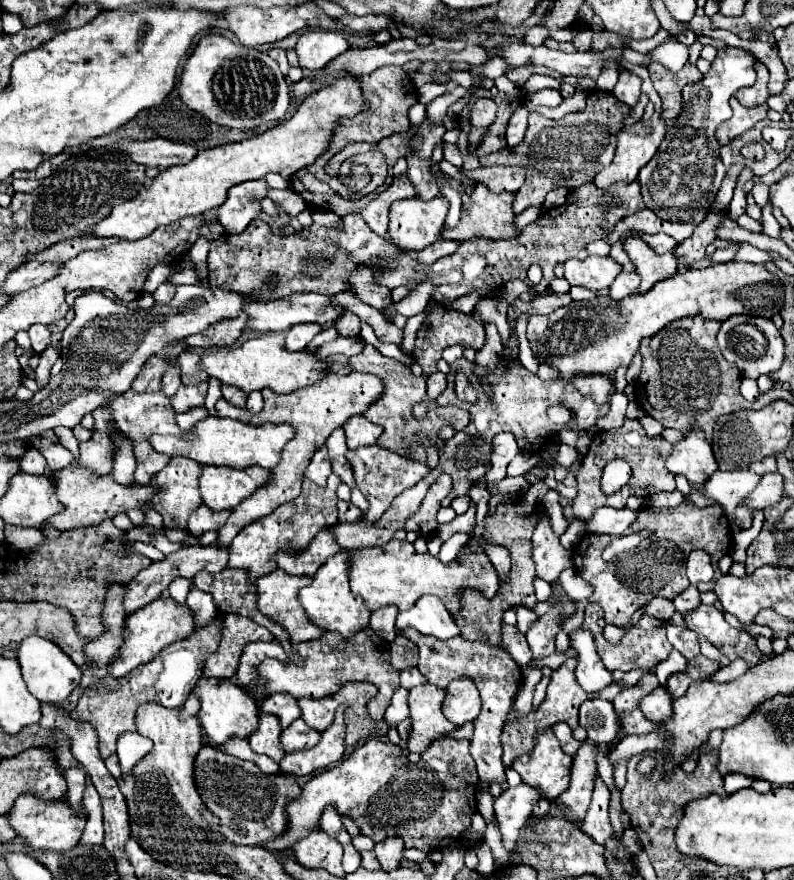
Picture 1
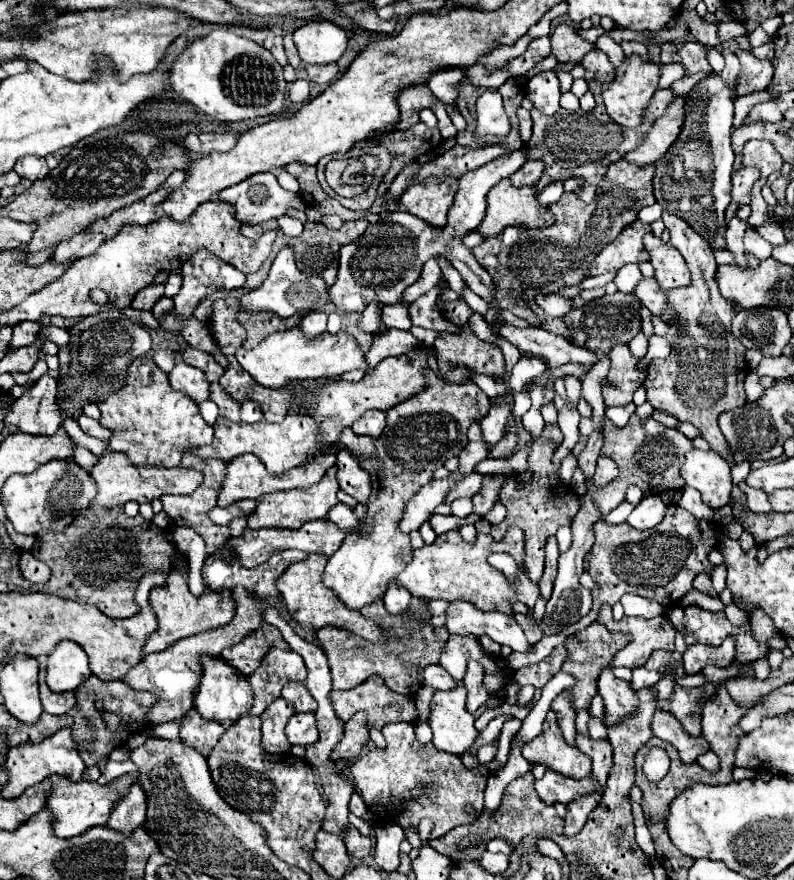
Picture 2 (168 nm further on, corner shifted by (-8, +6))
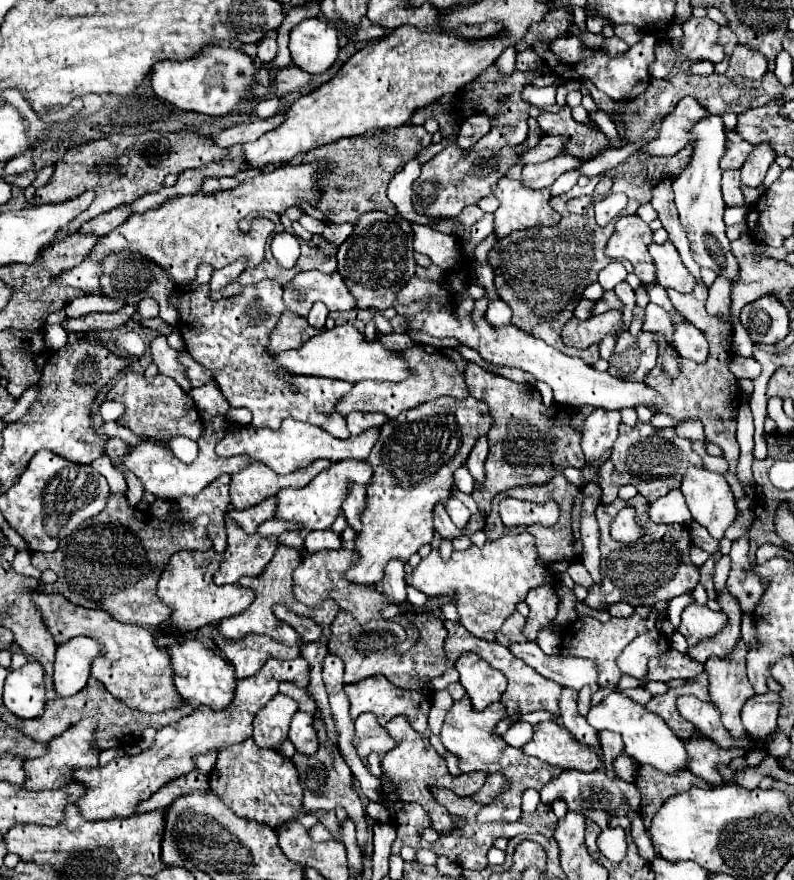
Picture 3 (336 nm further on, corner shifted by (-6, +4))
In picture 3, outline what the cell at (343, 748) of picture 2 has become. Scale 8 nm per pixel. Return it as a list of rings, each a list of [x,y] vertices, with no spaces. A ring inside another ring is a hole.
[[[361,714],[355,722],[357,734],[353,736],[353,746],[361,758],[367,758],[371,752],[385,754],[397,746],[397,742],[389,736],[385,726],[379,724],[375,714]]]

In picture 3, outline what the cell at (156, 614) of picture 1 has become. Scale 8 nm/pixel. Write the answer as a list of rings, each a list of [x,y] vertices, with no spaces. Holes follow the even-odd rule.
[[[213,548],[205,552],[177,552],[169,560],[165,572],[161,574],[157,594],[159,598],[173,606],[173,614],[169,618],[171,632],[187,632],[203,628],[211,622],[221,622],[223,618],[235,616],[245,610],[253,602],[253,590],[241,586],[241,584],[225,584],[217,586],[213,582],[213,574],[221,566],[221,554],[217,554]]]

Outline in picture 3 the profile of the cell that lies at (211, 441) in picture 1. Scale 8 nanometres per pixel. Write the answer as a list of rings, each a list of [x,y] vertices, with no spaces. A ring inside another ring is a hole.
[[[287,418],[279,430],[253,428],[253,426],[229,430],[229,434],[217,444],[217,454],[219,456],[245,454],[251,460],[259,460],[259,462],[267,464],[275,474],[291,474],[299,468],[309,466],[311,462],[315,462],[319,458],[327,458],[331,462],[339,462],[345,458],[365,460],[373,448],[373,442],[377,442],[377,438],[379,438],[379,430],[381,428],[369,428],[359,436],[349,436],[345,440],[339,440],[339,438],[333,438],[329,432],[321,430],[319,426],[311,426],[301,420]]]

